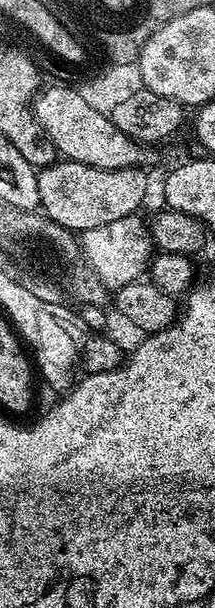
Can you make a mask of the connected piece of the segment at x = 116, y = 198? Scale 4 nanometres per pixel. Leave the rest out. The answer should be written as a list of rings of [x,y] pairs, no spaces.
[[[59,159],[38,172],[41,211],[59,229],[71,229],[77,233],[96,226],[104,226],[108,222],[116,222],[116,218],[133,216],[146,200],[146,176],[142,171],[141,167],[100,170],[87,164],[78,164],[75,160]]]

